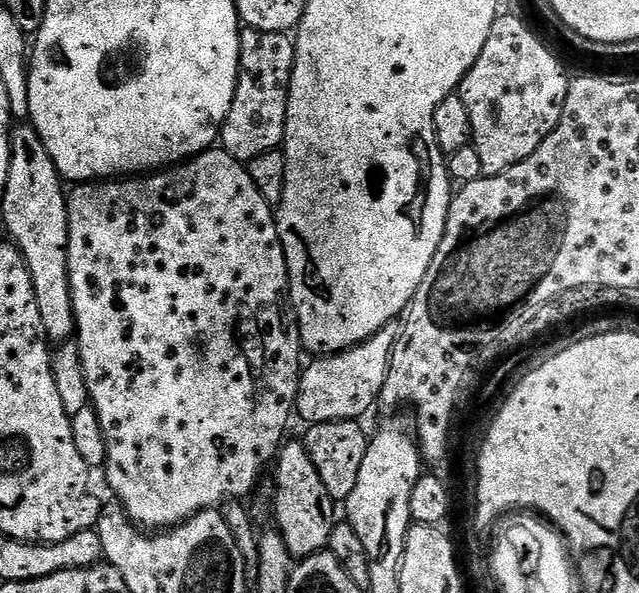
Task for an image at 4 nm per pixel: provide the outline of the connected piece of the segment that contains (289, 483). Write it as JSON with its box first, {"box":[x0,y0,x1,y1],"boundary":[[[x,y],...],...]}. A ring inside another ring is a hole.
{"box":[273,441,336,560],"boundary":[[[301,441],[284,442],[273,464],[275,471],[275,523],[281,533],[289,553],[296,560],[308,559],[310,555],[320,554],[327,547],[331,530],[335,528],[336,500],[329,497],[329,489],[321,482],[321,473],[313,465],[307,447]]]}

